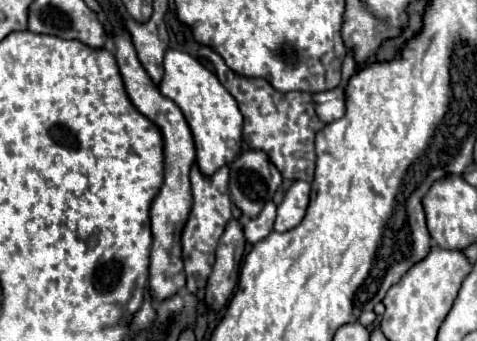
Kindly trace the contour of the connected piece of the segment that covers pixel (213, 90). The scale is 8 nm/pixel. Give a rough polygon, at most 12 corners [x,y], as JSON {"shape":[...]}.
{"shape":[[164,55],[160,91],[184,111],[212,175],[240,153],[244,117],[200,59]]}

